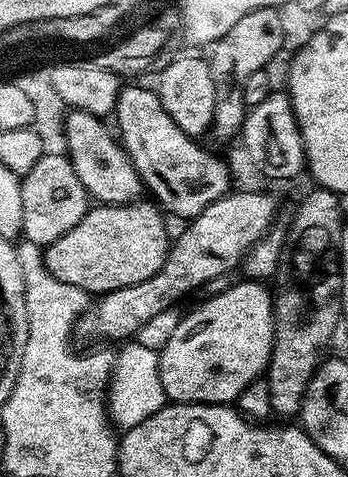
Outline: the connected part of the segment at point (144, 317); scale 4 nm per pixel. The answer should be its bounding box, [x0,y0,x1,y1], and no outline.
[80,190,277,341]

